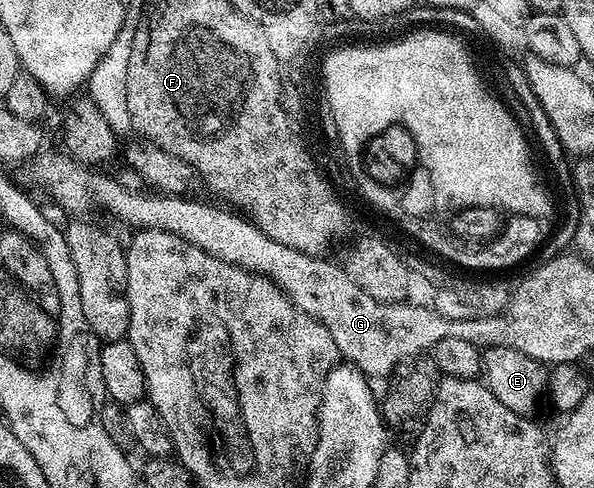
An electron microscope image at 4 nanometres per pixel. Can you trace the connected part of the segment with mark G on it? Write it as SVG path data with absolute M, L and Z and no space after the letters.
M64 151L41 152L34 163L37 183L66 212L72 213L68 215L88 215L95 205L100 209L113 209L126 224L133 225L133 230L158 229L178 235L178 239L206 251L208 255L269 277L301 311L330 331L330 339L334 339L334 347L338 347L341 358L361 369L369 378L384 377L401 363L427 354L432 346L446 339L444 333L452 333L452 329L456 329L456 325L448 325L448 319L440 321L439 316L432 317L433 312L427 305L404 301L382 303L366 295L362 287L354 286L348 272L337 262L335 265L332 261L323 261L323 256L303 253L270 239L270 235L231 208L194 201L190 195L169 195L161 191L131 193L115 185L110 178L99 177L96 171L89 172Z

